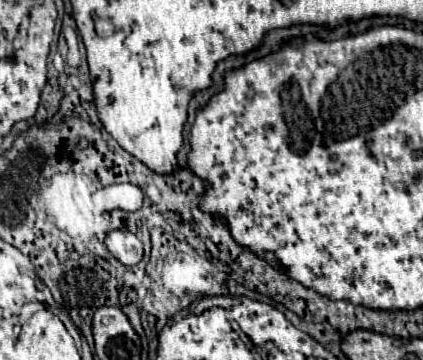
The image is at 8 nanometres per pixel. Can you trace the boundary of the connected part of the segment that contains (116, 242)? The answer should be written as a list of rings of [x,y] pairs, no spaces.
[[[125,230],[109,232],[107,238],[105,238],[105,246],[125,266],[139,264],[141,258],[143,258],[143,244],[141,244],[141,240],[135,234],[125,232]]]

